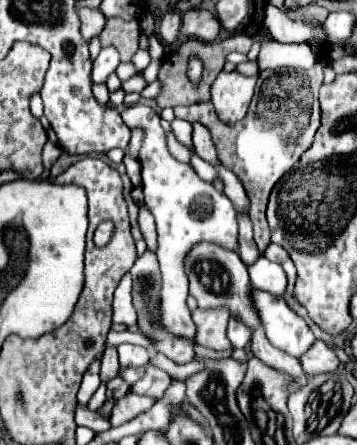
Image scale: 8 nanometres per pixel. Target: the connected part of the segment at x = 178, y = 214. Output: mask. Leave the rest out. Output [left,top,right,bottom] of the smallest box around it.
[121,103,239,339]

